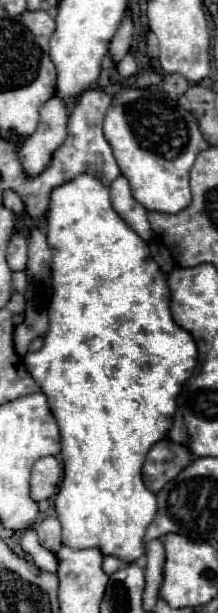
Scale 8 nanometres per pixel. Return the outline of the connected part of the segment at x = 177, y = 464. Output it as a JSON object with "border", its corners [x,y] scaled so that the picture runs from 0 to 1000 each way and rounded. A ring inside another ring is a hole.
{"border":[[[729,718],[665,747],[656,790],[693,803],[729,803],[757,786],[794,783],[867,754],[876,741],[849,728],[794,724],[775,718]]]}

